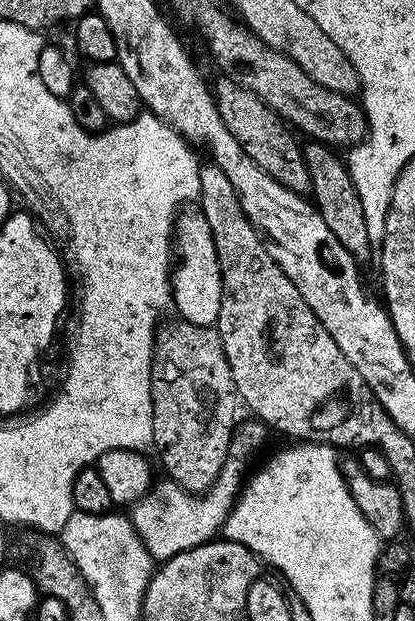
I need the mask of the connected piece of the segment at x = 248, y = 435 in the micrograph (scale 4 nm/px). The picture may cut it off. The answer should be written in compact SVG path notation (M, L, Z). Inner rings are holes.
M258 419L250 420L236 425L227 462L208 491L196 495L180 487L174 480L163 477L161 481L156 480L150 491L130 508L129 516L134 528L155 563L165 562L184 549L192 549L220 536L222 527L245 484L247 460L262 447L263 436L269 433L263 422Z

